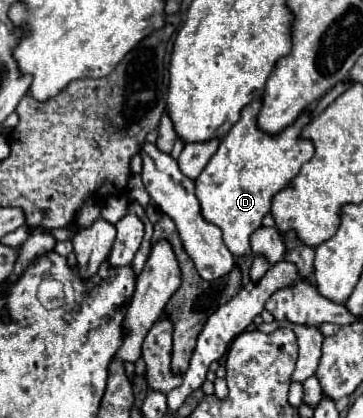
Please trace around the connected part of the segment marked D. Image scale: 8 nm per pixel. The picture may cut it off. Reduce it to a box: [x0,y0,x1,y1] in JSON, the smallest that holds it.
[195,101,313,257]

